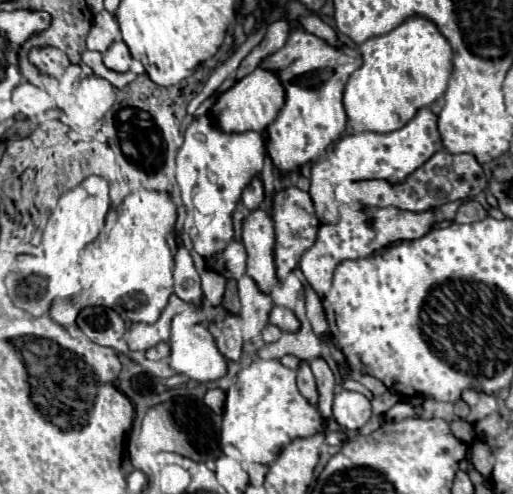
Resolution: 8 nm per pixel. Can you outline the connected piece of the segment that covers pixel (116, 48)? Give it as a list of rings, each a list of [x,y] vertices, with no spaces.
[[[117,40],[117,42],[113,42],[113,44],[109,46],[109,50],[103,54],[103,62],[105,62],[107,68],[111,68],[111,70],[115,70],[115,72],[127,72],[129,66],[131,66],[131,62],[133,62],[133,58],[131,58],[131,54],[129,54],[127,44],[125,44],[123,40]]]

